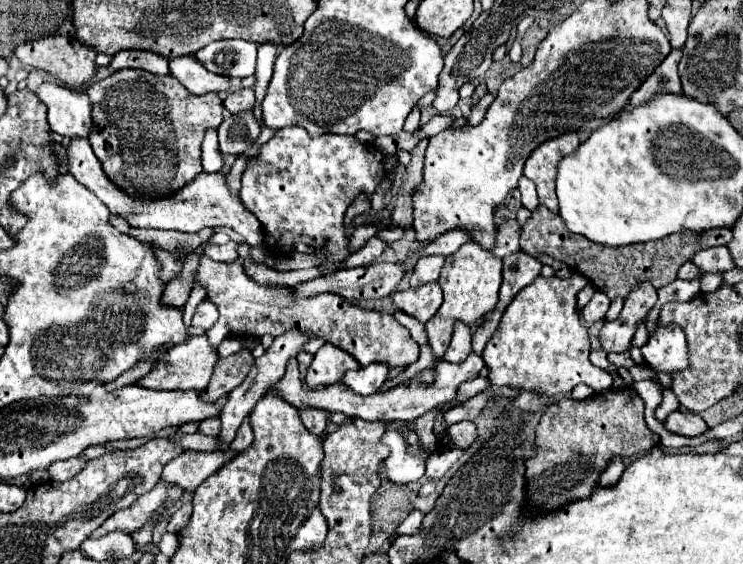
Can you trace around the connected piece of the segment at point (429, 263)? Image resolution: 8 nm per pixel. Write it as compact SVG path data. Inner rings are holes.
M427 257L427 259L419 259L415 271L411 273L411 287L421 287L429 281L437 281L439 271L443 267L443 257Z

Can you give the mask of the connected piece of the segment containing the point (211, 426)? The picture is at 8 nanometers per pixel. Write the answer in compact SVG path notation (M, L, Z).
M219 417L205 419L205 421L199 425L199 431L205 433L205 435L219 435L219 431L221 431L221 421L219 421Z

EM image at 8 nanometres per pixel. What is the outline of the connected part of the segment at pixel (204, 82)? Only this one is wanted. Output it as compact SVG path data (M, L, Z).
M193 55L175 57L169 61L169 73L179 79L179 83L195 95L225 91L229 87L229 79L223 75L215 75L207 71Z

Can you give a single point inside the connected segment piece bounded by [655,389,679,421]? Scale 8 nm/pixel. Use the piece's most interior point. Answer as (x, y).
(669, 403)

